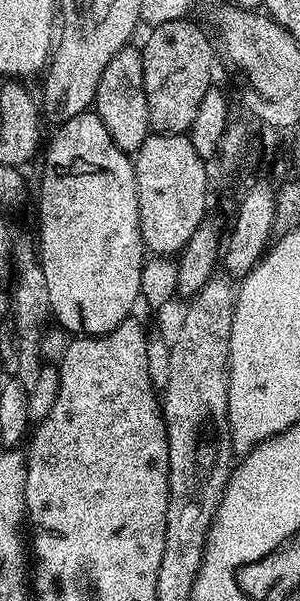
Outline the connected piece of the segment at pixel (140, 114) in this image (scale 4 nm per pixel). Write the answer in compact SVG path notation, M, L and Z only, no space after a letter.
M138 45L123 46L113 60L101 72L101 84L97 84L94 113L98 114L101 124L109 128L113 144L127 154L134 155L141 148L147 135L152 133L149 120L149 104L145 100L145 72L143 71L143 51Z

